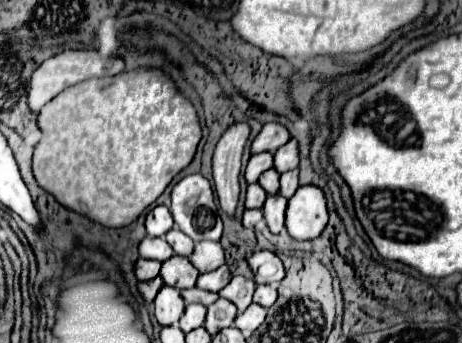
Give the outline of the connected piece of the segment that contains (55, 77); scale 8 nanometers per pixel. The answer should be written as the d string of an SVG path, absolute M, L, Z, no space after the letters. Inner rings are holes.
M74 50L74 52L62 52L46 62L42 62L34 74L30 76L30 82L28 82L28 108L32 112L38 112L46 102L50 102L54 96L58 96L64 88L70 88L78 82L84 82L88 78L104 78L104 76L114 76L118 72L124 70L124 62L114 58L108 62L94 50Z

